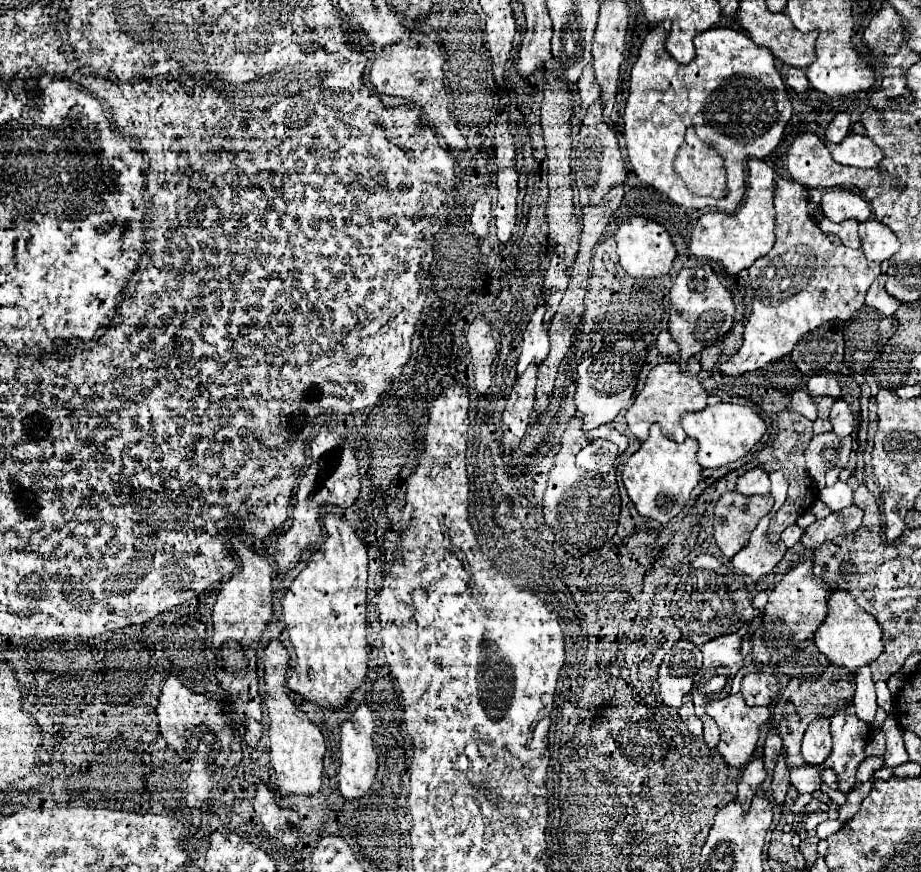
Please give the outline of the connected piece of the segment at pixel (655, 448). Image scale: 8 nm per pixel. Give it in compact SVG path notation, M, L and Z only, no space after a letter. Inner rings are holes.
M657 423L651 426L649 439L643 441L643 445L639 447L639 451L633 453L633 457L629 457L621 473L625 489L641 515L651 517L659 523L669 523L677 513L681 513L681 509L689 502L691 491L697 487L701 479L701 465L697 463L695 453L697 453L695 439L675 443L661 433Z

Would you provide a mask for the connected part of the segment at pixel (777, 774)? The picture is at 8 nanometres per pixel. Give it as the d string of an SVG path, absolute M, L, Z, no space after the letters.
M781 755L779 761L777 761L777 765L775 765L773 781L771 781L771 797L773 797L773 803L777 807L783 805L787 789L789 789L789 767L785 765L785 757Z

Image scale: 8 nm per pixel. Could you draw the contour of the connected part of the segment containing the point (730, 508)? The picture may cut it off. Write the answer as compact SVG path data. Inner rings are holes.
M727 491L715 507L715 543L725 559L731 559L749 541L757 521L769 513L773 505L771 495L745 497L737 491Z

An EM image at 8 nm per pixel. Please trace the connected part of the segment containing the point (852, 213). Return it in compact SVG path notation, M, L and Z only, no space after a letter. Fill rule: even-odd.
M837 187L823 193L821 207L823 207L825 217L829 217L835 223L845 221L845 219L867 221L871 215L869 205L861 195L847 189L837 189Z

